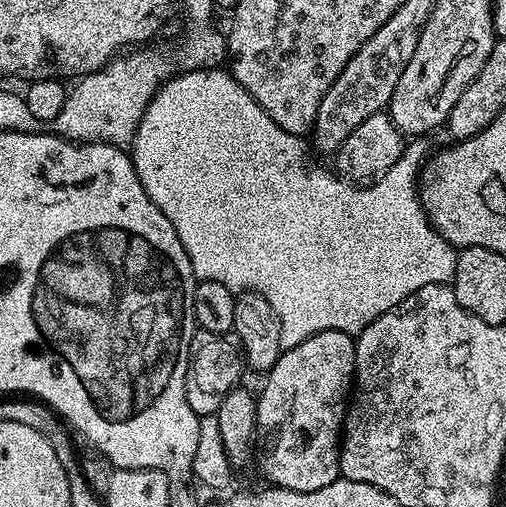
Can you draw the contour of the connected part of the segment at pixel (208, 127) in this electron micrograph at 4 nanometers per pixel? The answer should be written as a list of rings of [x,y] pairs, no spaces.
[[[195,25],[187,33],[187,45],[191,48],[191,65],[195,69],[173,78],[172,81],[167,80],[170,79],[171,72],[175,69],[174,59],[163,49],[147,49],[151,47],[139,47],[134,51],[124,52],[108,61],[96,73],[88,73],[86,77],[78,78],[74,82],[75,89],[73,85],[68,92],[67,102],[61,115],[57,115],[57,119],[53,122],[53,129],[58,136],[76,143],[100,141],[106,145],[127,147],[127,144],[135,137],[135,142],[132,143],[131,149],[129,148],[129,156],[137,171],[137,179],[141,179],[141,187],[145,187],[149,199],[157,203],[165,219],[173,223],[173,231],[177,231],[177,239],[181,239],[181,247],[185,247],[185,255],[189,255],[189,263],[193,267],[196,278],[210,279],[232,287],[238,287],[238,285],[243,285],[239,287],[253,287],[254,292],[260,293],[277,315],[283,350],[297,347],[297,343],[330,329],[357,335],[365,327],[369,327],[373,319],[385,315],[390,309],[397,307],[397,303],[413,295],[413,291],[421,291],[421,287],[430,285],[445,285],[454,278],[459,258],[456,246],[449,244],[431,226],[431,221],[419,201],[417,182],[421,166],[432,152],[427,139],[412,140],[404,148],[403,157],[397,159],[397,163],[393,163],[393,167],[389,167],[389,171],[385,171],[385,175],[381,175],[377,181],[364,184],[362,187],[355,183],[348,183],[342,176],[334,177],[333,174],[326,173],[323,169],[314,169],[313,166],[307,165],[303,160],[304,138],[300,134],[290,133],[277,127],[277,123],[269,119],[261,103],[257,103],[257,99],[253,99],[253,95],[249,95],[249,91],[245,91],[245,87],[241,87],[241,83],[237,83],[237,79],[231,76],[226,68],[203,69],[206,65],[219,65],[222,61],[224,64],[227,57],[227,43],[222,32],[214,33],[207,25]]]

